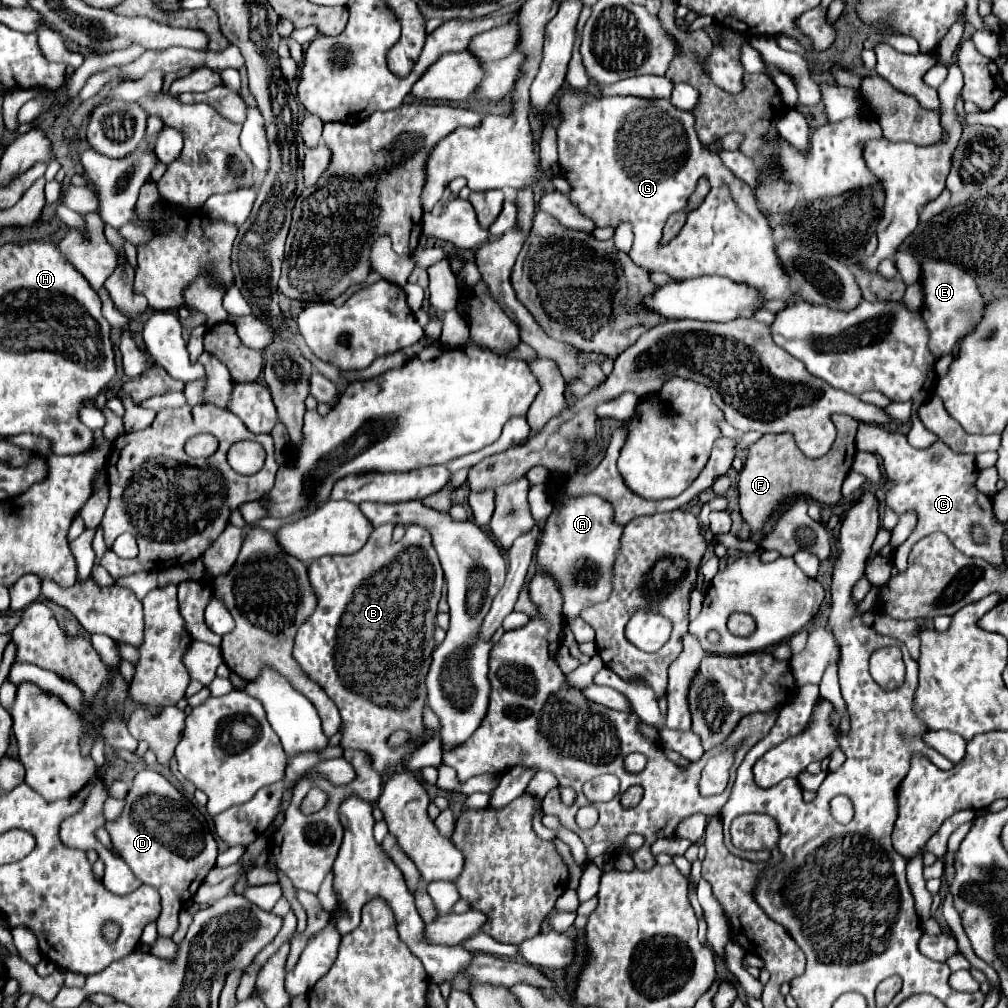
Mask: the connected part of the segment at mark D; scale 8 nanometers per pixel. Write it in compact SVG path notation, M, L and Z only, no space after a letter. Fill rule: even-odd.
M140 771L124 803L120 817L106 823L106 831L110 833L114 851L128 863L132 873L160 893L162 911L156 919L158 935L172 937L178 927L178 911L196 893L204 875L216 863L216 841L196 805L192 801L188 805L188 799L156 771Z

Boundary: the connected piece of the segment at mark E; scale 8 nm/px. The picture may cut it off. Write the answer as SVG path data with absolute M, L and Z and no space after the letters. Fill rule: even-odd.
M948 261L922 263L920 281L924 287L922 317L924 317L926 329L930 333L928 349L936 359L940 359L942 355L952 355L954 351L958 351L960 341L968 333L972 333L972 329L980 323L980 317L984 317L986 301L984 301L982 293L978 291L974 277L968 271L964 271L958 265L948 263Z

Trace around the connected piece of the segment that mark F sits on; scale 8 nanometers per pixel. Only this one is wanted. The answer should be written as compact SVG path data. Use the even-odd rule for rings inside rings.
M832 415L832 423L836 425L836 441L824 459L808 459L800 453L794 443L792 433L780 435L762 435L750 449L744 463L744 469L738 479L738 505L742 519L758 531L762 523L772 515L772 509L792 495L810 495L812 499L824 505L836 505L840 501L840 485L850 471L854 457L854 435L858 423L848 415Z

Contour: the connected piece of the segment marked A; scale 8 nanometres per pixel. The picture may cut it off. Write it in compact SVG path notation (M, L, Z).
M596 495L566 499L558 511L548 517L538 547L538 569L552 573L564 597L564 617L578 617L582 609L610 595L610 569L620 545L622 527L612 525L612 505Z

